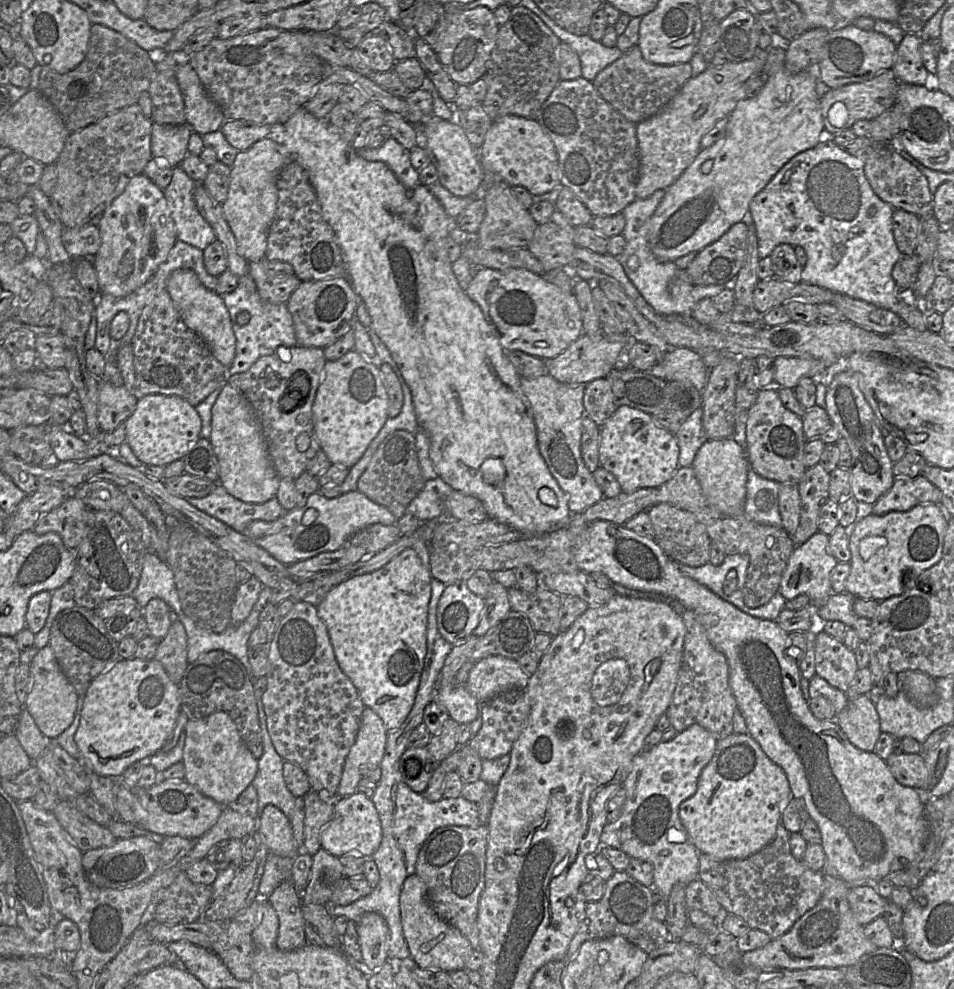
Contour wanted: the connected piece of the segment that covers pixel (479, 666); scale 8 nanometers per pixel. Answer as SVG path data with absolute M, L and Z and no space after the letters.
M489 656L474 664L466 687L482 704L504 691L525 689L529 677L517 660L504 656Z

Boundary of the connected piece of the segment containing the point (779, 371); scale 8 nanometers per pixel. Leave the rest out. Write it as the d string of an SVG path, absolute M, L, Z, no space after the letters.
M778 356L774 358L773 385L794 389L802 377L820 378L826 368L820 359Z

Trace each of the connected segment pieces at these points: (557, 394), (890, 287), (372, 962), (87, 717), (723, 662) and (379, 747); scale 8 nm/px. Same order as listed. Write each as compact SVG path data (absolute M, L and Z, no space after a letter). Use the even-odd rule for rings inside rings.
M545 374L533 379L521 377L521 388L531 405L539 451L550 473L567 494L570 512L582 513L604 498L581 454L582 419L585 416L583 398L586 385L566 385Z
M835 141L819 142L815 147L795 155L773 176L765 188L752 199L748 214L756 231L760 259L770 256L773 249L780 244L790 244L793 247L802 246L808 258L802 270L802 282L816 285L832 292L842 293L851 298L863 300L877 306L892 308L901 298L906 296L906 291L899 291L892 277L893 267L903 254L898 249L893 234L893 213L895 209L873 191L865 175L865 164L869 153L870 147L851 154L837 145Z
M365 912L356 924L357 940L364 964L376 971L388 960L389 928L375 912Z
M122 659L99 674L90 683L85 694L80 723L74 735L85 768L100 776L120 779L133 763L147 760L159 752L175 728L181 711L180 688L168 677L155 659Z
M684 609L685 624L683 657L676 687L666 710L671 726L679 733L693 724L710 731L717 740L732 733L733 715L737 702L729 685L729 666L726 657L709 641L706 631L696 614Z
M365 707L356 739L345 759L338 797L347 797L358 792L358 783L363 778L362 766L380 766L387 738L388 731L382 719L372 709Z

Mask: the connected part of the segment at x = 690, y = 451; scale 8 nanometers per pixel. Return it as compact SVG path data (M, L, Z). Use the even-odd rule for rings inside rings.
M697 408L676 433L679 445L679 467L692 466L694 458L701 446L708 440L702 424L703 409Z

